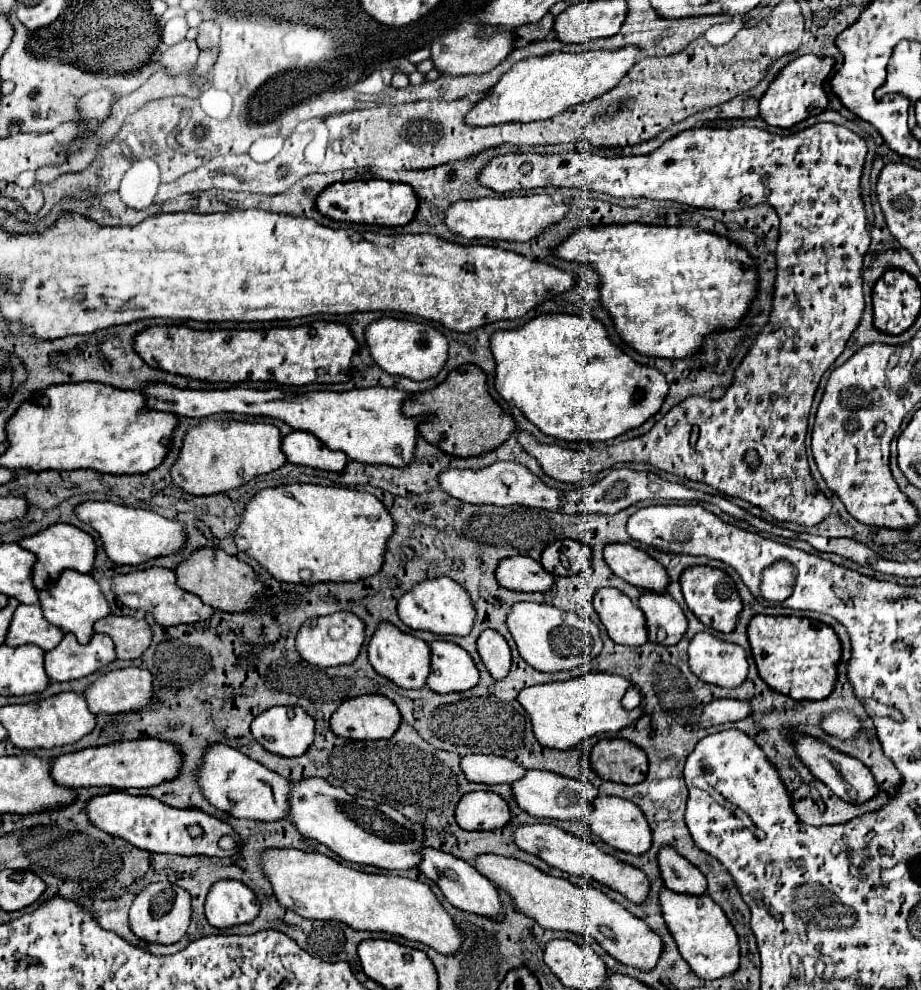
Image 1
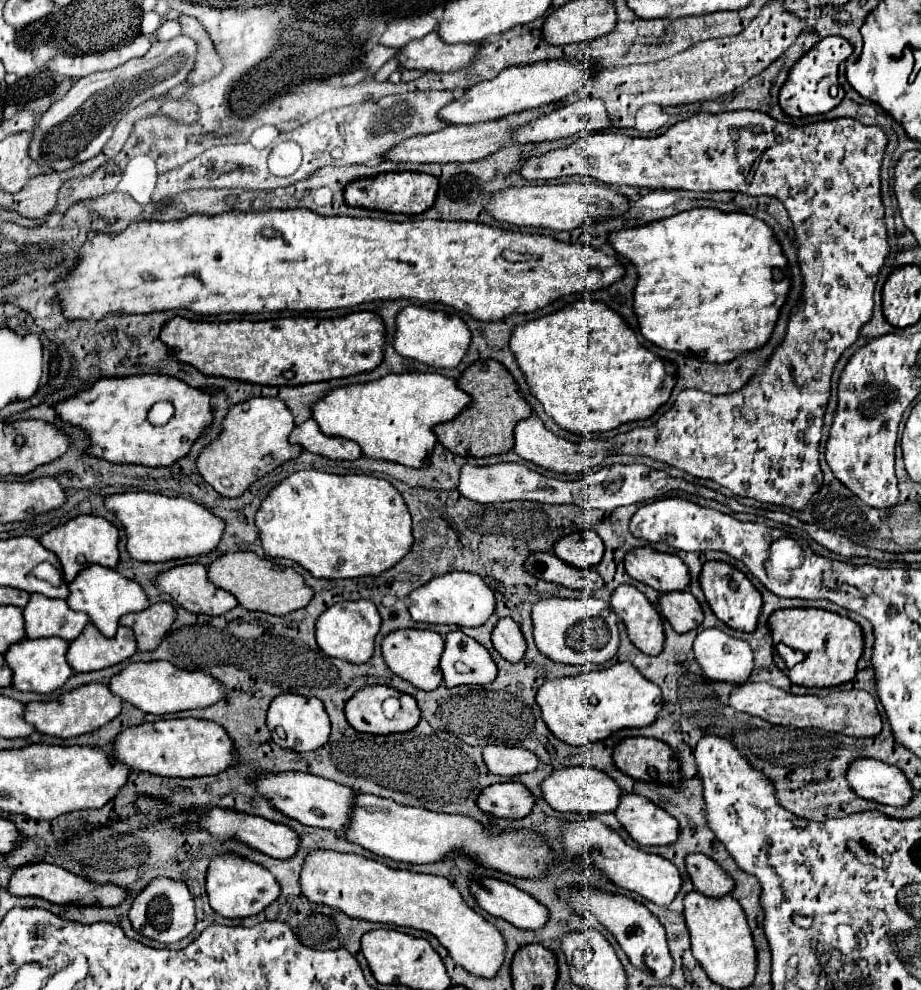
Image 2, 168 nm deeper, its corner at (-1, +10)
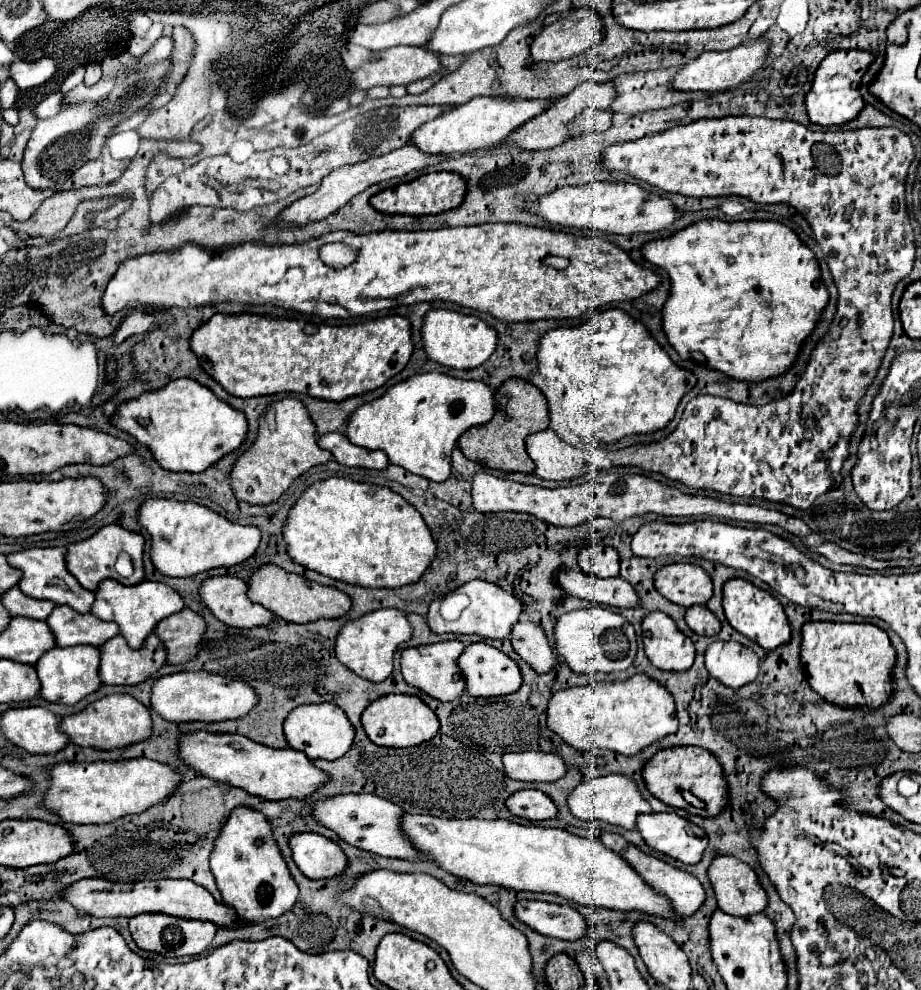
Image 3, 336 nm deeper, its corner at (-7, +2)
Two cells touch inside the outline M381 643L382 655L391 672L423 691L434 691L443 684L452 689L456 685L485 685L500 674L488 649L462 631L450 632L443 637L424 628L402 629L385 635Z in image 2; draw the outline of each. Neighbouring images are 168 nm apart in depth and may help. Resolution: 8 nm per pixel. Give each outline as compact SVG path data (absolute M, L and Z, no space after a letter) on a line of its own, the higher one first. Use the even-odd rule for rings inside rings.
M424 628L396 630L385 635L381 643L382 655L392 673L423 691L434 691L443 685L439 661L445 649L446 640L440 633Z
M462 631L447 633L445 640L439 661L444 686L453 689L456 685L485 685L499 676L492 654L479 641Z

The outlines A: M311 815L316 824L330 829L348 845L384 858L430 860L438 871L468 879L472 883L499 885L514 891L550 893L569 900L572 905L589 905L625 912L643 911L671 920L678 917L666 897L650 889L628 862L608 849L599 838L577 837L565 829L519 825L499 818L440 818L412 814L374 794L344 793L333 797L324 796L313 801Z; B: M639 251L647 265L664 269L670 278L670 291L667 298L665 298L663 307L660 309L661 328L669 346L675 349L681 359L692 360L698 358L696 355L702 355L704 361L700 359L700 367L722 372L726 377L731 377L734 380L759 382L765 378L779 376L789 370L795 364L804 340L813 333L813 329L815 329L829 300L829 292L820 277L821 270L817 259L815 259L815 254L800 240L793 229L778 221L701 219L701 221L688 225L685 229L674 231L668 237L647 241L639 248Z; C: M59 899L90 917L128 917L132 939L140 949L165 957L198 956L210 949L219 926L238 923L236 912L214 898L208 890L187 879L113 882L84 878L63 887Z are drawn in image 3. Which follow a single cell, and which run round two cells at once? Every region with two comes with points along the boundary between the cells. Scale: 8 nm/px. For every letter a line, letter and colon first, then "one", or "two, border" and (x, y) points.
A: two, border (405, 812), (399, 818), (398, 828), (421, 858)
B: one
C: two, border (129, 920), (136, 914), (143, 912), (166, 912), (173, 916), (211, 921), (218, 926)

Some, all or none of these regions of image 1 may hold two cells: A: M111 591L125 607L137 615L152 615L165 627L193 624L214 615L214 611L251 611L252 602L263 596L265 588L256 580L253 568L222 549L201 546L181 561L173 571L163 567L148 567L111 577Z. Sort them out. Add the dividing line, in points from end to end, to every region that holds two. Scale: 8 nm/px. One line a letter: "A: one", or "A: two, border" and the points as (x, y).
A: two, border (173, 571), (175, 582), (178, 585), (196, 594), (206, 604), (215, 609)

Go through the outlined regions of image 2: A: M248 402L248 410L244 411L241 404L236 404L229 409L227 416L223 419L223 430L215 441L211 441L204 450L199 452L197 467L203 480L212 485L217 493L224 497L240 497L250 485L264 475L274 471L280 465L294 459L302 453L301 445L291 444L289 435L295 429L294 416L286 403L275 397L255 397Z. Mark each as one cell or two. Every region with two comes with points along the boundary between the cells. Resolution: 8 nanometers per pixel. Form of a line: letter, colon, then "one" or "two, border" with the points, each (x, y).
A: one

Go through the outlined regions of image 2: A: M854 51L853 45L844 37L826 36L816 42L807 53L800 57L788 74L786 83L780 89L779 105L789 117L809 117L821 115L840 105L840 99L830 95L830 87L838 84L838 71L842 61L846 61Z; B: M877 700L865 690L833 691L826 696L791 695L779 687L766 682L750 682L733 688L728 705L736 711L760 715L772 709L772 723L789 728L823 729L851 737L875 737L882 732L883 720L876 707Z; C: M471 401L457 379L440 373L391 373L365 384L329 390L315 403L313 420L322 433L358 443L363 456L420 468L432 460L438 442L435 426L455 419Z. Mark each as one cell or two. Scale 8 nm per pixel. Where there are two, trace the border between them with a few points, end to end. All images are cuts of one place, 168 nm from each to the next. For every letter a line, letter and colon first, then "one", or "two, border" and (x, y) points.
A: one
B: one
C: one

